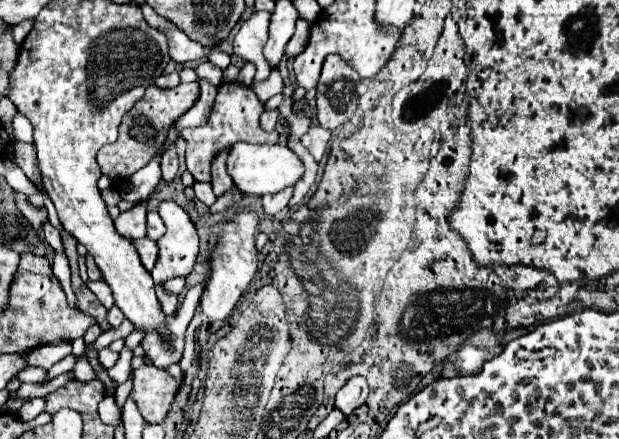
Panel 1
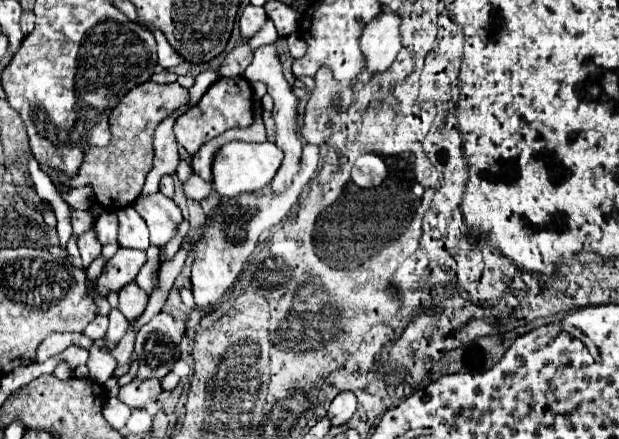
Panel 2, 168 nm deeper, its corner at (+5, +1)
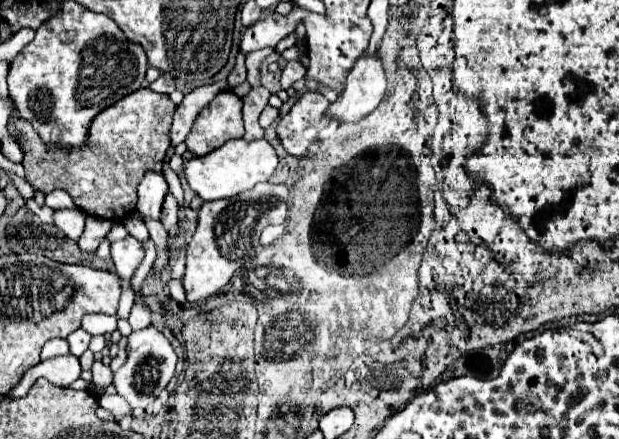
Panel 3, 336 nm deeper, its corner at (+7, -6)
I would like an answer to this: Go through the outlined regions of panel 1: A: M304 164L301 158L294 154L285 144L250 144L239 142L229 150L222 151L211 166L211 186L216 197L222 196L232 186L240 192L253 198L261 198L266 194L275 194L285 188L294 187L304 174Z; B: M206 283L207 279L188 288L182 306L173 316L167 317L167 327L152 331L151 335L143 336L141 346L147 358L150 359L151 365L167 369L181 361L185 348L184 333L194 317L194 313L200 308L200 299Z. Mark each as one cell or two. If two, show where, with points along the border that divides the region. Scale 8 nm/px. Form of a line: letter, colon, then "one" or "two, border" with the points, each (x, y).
A: two, border (228, 150), (225, 167), (235, 185)
B: one

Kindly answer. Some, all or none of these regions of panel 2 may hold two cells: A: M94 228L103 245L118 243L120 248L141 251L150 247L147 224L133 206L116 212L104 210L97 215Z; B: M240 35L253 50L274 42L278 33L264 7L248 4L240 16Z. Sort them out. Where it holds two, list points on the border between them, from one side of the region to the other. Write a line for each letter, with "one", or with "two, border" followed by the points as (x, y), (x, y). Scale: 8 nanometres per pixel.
A: two, border (116, 212), (117, 227), (117, 242)
B: two, border (267, 17), (257, 32), (245, 41)

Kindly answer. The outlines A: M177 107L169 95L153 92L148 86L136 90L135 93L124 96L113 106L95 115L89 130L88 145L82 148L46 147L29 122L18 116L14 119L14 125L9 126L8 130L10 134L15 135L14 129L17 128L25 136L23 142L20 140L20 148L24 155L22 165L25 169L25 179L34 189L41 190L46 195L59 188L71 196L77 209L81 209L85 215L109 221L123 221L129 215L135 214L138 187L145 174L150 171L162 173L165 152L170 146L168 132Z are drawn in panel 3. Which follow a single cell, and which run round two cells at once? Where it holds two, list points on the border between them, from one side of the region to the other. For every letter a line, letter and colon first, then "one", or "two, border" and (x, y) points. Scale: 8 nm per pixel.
A: one

